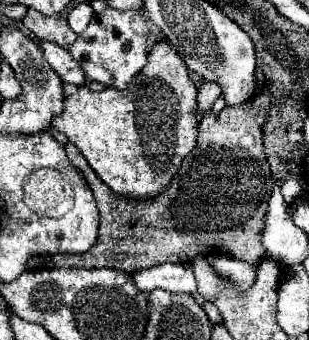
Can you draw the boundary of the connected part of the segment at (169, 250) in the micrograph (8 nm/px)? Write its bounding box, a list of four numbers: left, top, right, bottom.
[46,95,272,273]

